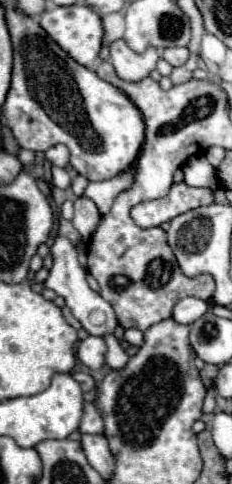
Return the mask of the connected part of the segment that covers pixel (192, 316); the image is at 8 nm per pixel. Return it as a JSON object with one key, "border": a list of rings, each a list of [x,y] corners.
{"border":[[[185,297],[185,299],[177,301],[177,305],[173,307],[171,317],[181,325],[191,325],[199,317],[203,317],[207,309],[209,309],[207,301],[203,301],[199,297]]]}

